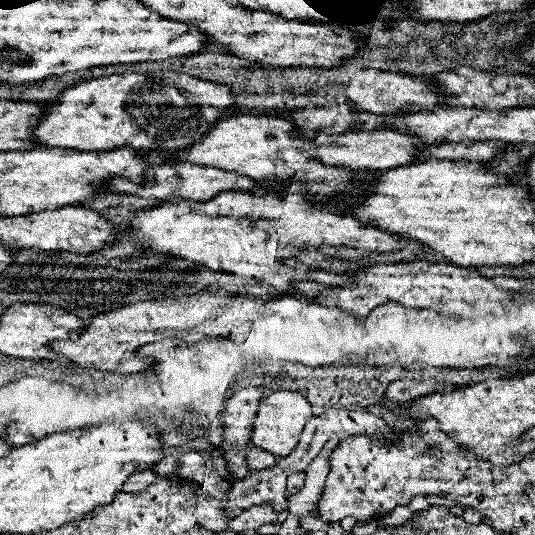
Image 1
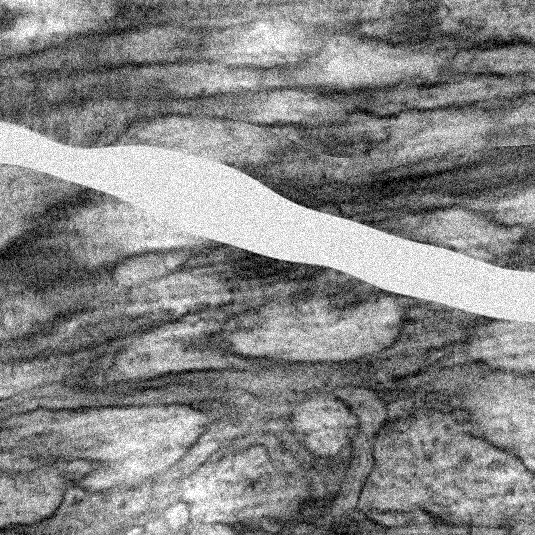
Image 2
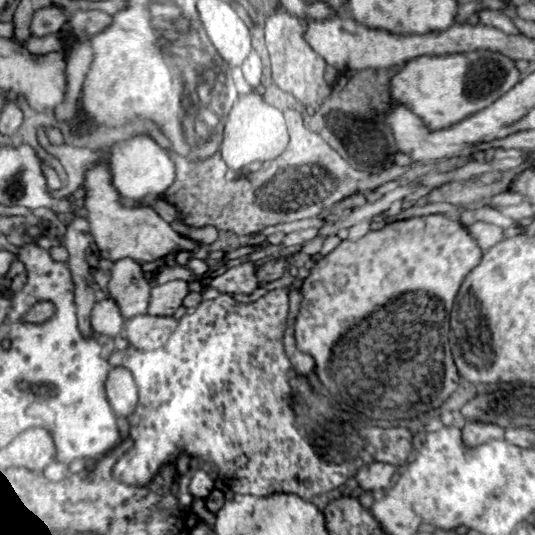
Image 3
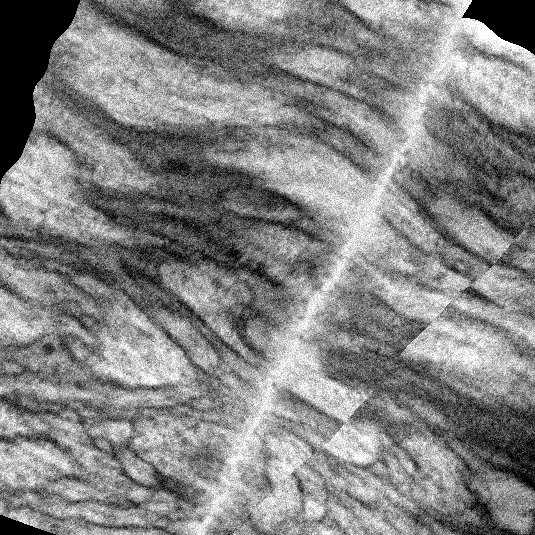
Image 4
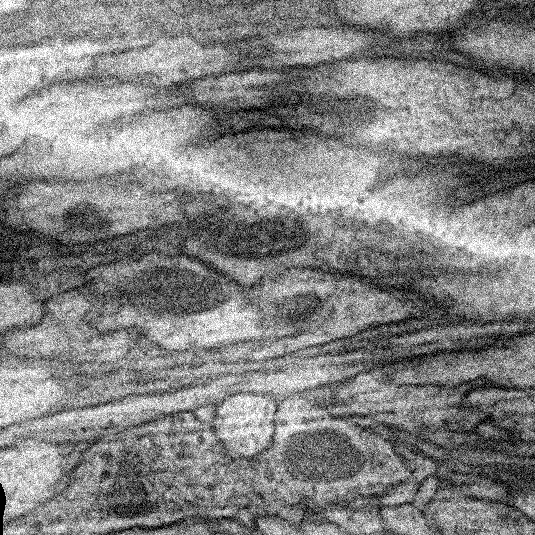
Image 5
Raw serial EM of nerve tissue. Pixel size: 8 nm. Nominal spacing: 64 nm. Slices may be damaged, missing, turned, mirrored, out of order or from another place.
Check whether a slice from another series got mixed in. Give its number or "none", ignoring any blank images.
3

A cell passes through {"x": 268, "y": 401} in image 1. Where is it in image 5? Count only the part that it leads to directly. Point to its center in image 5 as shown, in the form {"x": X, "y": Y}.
{"x": 245, "y": 424}

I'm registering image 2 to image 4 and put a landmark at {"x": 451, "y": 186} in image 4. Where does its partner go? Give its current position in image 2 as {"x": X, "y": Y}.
{"x": 331, "y": 44}

